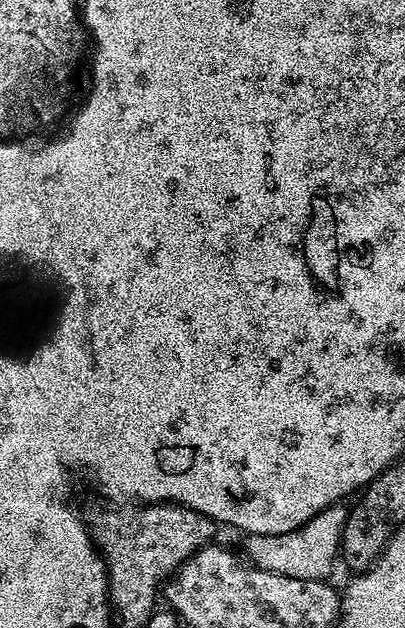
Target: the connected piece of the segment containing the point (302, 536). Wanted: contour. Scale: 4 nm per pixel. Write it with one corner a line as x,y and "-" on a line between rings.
345,503
331,504
323,508
314,518
302,526
284,534
248,536
246,541
247,559
257,568
283,577
321,580
328,577
334,562
340,554
340,540
349,507

